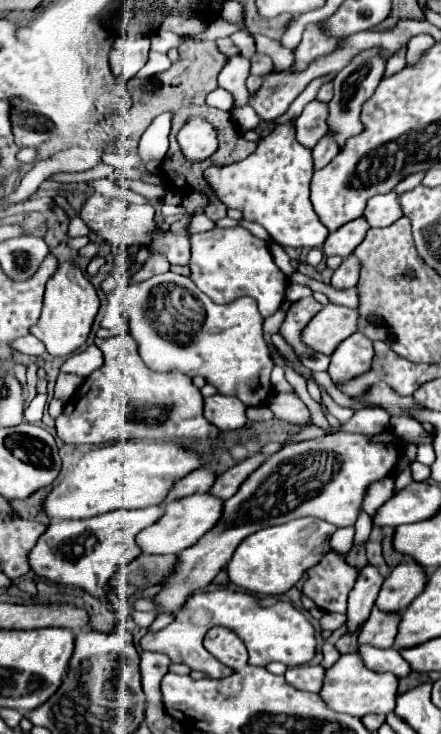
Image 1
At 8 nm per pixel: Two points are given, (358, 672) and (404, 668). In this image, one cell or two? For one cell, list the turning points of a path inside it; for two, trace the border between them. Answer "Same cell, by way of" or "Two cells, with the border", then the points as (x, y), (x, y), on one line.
Two cells, with the border (358, 652), (363, 657), (364, 663), (370, 669), (373, 669), (378, 673), (390, 672), (393, 673), (397, 678), (399, 678)

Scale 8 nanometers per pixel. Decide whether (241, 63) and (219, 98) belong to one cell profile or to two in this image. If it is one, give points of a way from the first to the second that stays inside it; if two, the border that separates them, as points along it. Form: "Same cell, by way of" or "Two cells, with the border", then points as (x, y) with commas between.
Two cells, with the border (219, 86), (222, 89), (225, 89), (226, 91), (229, 91), (231, 93), (231, 96), (233, 97), (233, 108)

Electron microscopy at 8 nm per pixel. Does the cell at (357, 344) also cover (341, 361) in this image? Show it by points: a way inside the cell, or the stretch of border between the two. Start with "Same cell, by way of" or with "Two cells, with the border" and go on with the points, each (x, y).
Same cell, by way of (347, 351)

